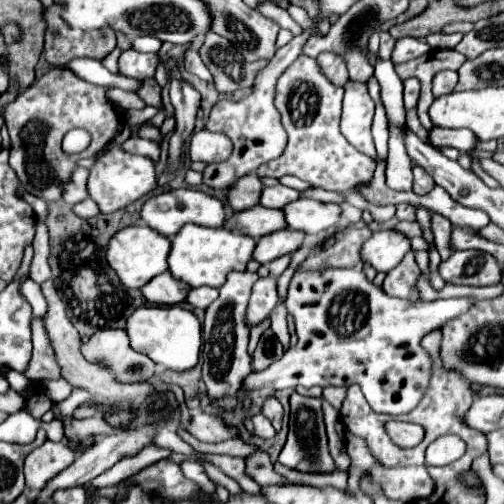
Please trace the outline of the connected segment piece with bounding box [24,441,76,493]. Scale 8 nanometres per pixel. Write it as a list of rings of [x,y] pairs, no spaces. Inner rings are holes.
[[[46,441],[42,447],[34,449],[24,463],[24,475],[26,475],[26,487],[30,491],[44,489],[44,485],[56,477],[56,473],[64,471],[74,461],[74,451],[66,443],[54,443]]]

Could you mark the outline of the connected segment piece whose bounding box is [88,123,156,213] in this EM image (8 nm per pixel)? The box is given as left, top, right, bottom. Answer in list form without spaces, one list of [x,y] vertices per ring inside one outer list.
[[[126,123],[120,125],[116,137],[108,141],[108,145],[100,149],[100,153],[96,153],[96,163],[90,169],[88,197],[98,203],[100,213],[114,213],[134,203],[136,199],[140,199],[142,195],[146,195],[156,187],[156,163],[150,157],[132,155],[122,149],[122,143],[128,139],[128,135],[130,135],[130,127]]]

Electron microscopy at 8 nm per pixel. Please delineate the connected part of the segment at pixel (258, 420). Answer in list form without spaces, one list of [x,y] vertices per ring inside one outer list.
[[[252,415],[250,417],[252,419],[252,435],[254,437],[262,437],[262,439],[270,439],[270,437],[274,437],[276,435],[276,431],[274,431],[274,427],[270,425],[270,421],[264,417],[264,415]]]

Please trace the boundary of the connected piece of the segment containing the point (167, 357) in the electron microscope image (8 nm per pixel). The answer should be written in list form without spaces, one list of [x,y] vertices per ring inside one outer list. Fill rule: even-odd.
[[[170,305],[170,307],[138,307],[126,319],[126,333],[130,339],[132,349],[150,357],[156,365],[172,371],[188,371],[198,363],[200,343],[202,343],[202,329],[196,315],[184,307]]]

